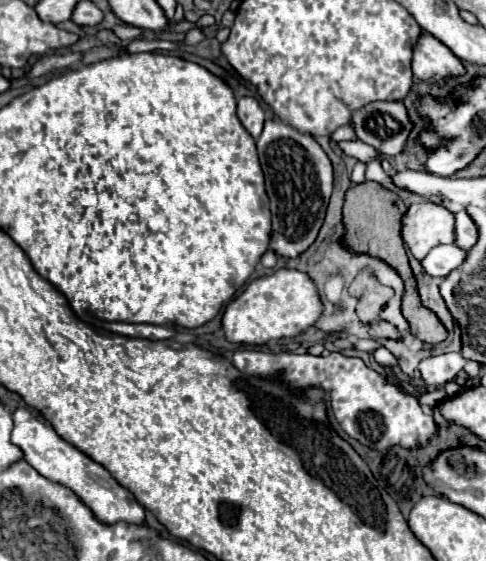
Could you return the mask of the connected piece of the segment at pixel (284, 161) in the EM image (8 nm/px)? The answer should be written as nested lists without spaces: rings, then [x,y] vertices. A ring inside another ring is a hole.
[[[280,120],[266,122],[256,146],[266,176],[266,192],[272,212],[270,250],[280,258],[298,258],[314,244],[326,216],[332,194],[330,158],[310,134],[298,132]]]

